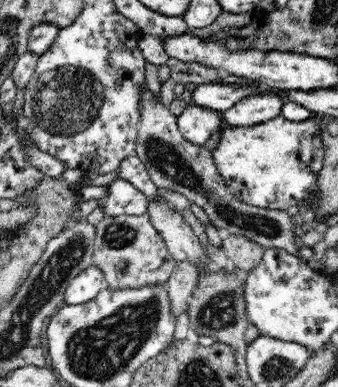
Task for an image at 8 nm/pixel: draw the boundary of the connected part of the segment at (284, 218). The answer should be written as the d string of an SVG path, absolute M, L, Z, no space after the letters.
M146 84L140 90L141 113L133 154L146 166L156 188L183 194L189 202L203 209L215 227L227 228L231 234L245 236L266 249L277 248L292 255L297 254L298 249L294 246L296 222L287 211L263 208L241 201L221 177L212 150L205 145L200 147L189 142L179 130L177 117L170 113L170 109L160 98Z

